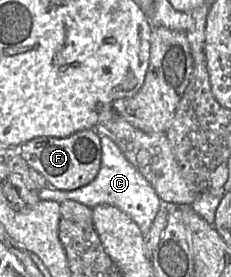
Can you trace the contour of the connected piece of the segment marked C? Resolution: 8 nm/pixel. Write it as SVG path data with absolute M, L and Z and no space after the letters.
M100 135L101 165L95 179L78 189L67 191L59 189L41 189L40 200L62 203L66 200L76 201L89 208L98 205L111 205L126 213L139 227L143 235L147 234L162 206L162 202L144 176L126 159L119 147L107 136Z

